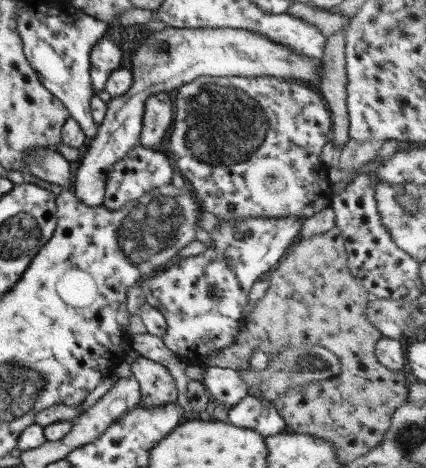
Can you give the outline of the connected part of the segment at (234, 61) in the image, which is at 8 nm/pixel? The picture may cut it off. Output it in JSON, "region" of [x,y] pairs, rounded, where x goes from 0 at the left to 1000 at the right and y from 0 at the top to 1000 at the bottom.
{"region":[[[406,60],[357,64],[336,81],[308,115],[300,145],[312,179],[284,205],[261,207],[249,220],[242,256],[225,274],[225,288],[192,318],[190,340],[169,380],[171,415],[200,440],[239,436],[246,378],[256,357],[303,321],[326,308],[326,284],[340,216],[369,199],[401,201],[415,188],[448,177],[467,162],[603,165],[641,162],[742,188],[749,150],[739,124],[718,124],[646,94],[629,81],[563,60]]]}

